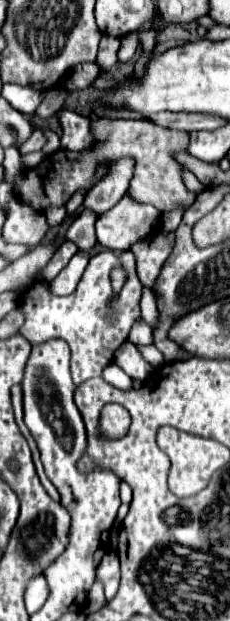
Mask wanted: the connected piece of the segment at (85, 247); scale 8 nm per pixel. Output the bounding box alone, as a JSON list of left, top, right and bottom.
[66,211,98,251]

